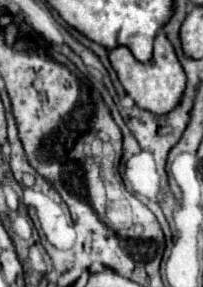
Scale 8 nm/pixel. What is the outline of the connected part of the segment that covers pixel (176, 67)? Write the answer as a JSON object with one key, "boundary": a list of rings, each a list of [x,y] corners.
{"boundary":[[[160,32],[156,36],[154,56],[150,62],[146,62],[146,64],[138,62],[126,46],[118,46],[118,48],[110,50],[110,62],[118,74],[124,90],[128,92],[128,96],[132,96],[134,102],[142,110],[148,110],[156,116],[164,116],[164,114],[172,112],[172,108],[176,108],[176,104],[180,104],[184,90],[186,90],[186,72],[174,52],[174,46],[170,44],[170,40],[166,38],[164,32]]]}

